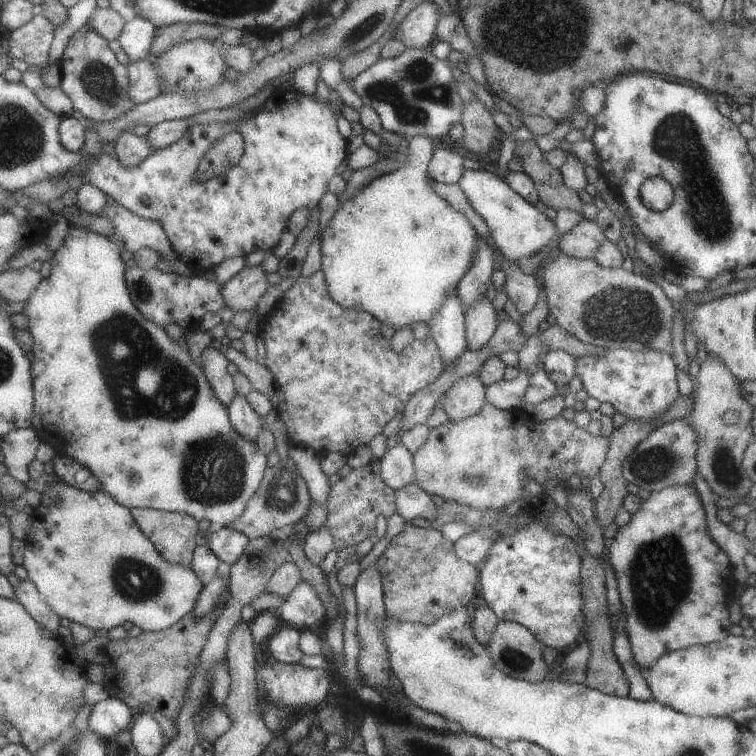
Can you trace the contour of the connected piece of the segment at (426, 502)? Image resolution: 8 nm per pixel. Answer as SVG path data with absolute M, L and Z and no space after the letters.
M415 482L395 490L395 505L397 513L407 522L414 518L424 518L438 524L437 506Z

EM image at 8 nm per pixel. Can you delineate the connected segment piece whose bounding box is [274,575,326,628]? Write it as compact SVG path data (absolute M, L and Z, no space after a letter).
M303 575L296 588L287 594L286 602L274 610L274 614L283 622L296 628L306 628L320 622L326 610L319 594L309 583L308 576Z

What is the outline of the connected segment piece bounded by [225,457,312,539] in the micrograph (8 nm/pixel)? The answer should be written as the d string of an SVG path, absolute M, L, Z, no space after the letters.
M288 457L287 460L279 460L275 466L266 467L264 478L262 478L258 490L246 503L246 508L244 508L242 514L225 528L240 531L249 539L266 536L276 529L288 530L303 520L303 516L306 514L311 502L306 481L300 476L292 459Z

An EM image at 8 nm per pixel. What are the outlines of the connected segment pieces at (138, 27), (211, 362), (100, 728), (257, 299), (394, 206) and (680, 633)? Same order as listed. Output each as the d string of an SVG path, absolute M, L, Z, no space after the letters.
M124 8L121 13L124 18L124 28L118 36L121 50L126 53L129 62L150 58L150 46L157 27L151 21L135 16L128 8Z
M212 344L205 347L201 353L202 369L208 384L212 386L216 398L228 407L228 404L234 400L235 384L232 376L228 372L228 358L223 352L214 348Z
M110 696L92 705L88 726L107 741L128 729L133 717L133 710L124 701Z
M245 265L240 272L222 286L221 296L226 307L237 311L259 308L266 302L268 272L260 265Z
M414 136L408 139L408 158L404 162L403 166L389 170L386 174L373 177L372 182L368 182L354 198L350 198L348 202L339 204L333 218L328 222L328 226L325 230L320 230L320 248L322 265L321 270L324 272L324 278L326 280L326 290L328 290L328 296L332 300L336 300L340 306L344 308L356 308L356 310L364 310L368 312L370 316L378 318L382 324L388 324L395 330L400 328L412 327L412 324L417 320L427 322L438 312L438 308L442 306L442 302L446 300L448 292L452 292L454 288L457 288L458 282L462 280L462 276L466 274L466 270L470 268L472 264L472 256L476 252L476 230L472 226L471 222L468 222L464 218L464 214L456 212L444 198L440 198L436 192L432 192L432 188L428 188L428 182L430 178L427 177L427 165L430 158L433 156L433 139L430 136Z
M676 485L664 487L660 492L651 493L647 500L642 500L640 509L632 515L632 519L621 528L618 527L616 537L609 540L607 545L608 560L617 574L617 585L621 600L621 610L624 612L627 635L630 641L631 651L635 662L645 669L650 668L664 653L678 649L688 648L692 645L711 644L731 635L731 623L729 620L729 601L734 595L738 582L733 577L734 565L730 562L726 552L713 542L708 534L706 512L701 502L697 489L690 485Z

